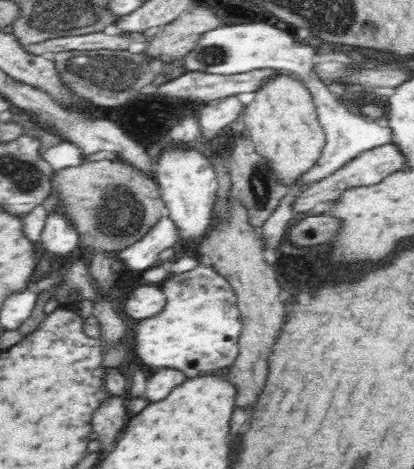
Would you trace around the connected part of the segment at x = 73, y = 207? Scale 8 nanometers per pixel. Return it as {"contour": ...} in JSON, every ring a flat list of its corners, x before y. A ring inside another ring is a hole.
{"contour":[[84,159,80,166,53,170,51,187,53,204,50,213,54,211,64,213,68,223,76,229,79,236,79,246,84,253,104,251,108,254,116,254,116,252,125,249,122,248,122,238,102,234,100,228,98,228,98,224,100,224,98,222,98,210,102,208,108,190,124,190,124,192,130,192,136,200,142,200,142,206,144,206,142,222,146,224,146,230,140,230,142,237,153,229,153,226,165,213,164,201,160,198,159,186,156,186,156,181,148,178,147,175,138,171,135,166,130,163,126,164,126,161,121,159,100,161],[148,200,154,200,154,202,148,202]]}

